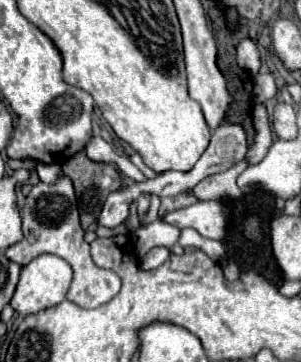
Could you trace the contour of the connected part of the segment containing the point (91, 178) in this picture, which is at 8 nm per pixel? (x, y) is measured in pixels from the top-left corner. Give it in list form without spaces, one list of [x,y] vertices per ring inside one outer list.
[[[83,150],[69,158],[61,168],[75,186],[81,226],[87,230],[93,222],[97,222],[105,198],[121,188],[119,170],[113,164],[89,160]]]

